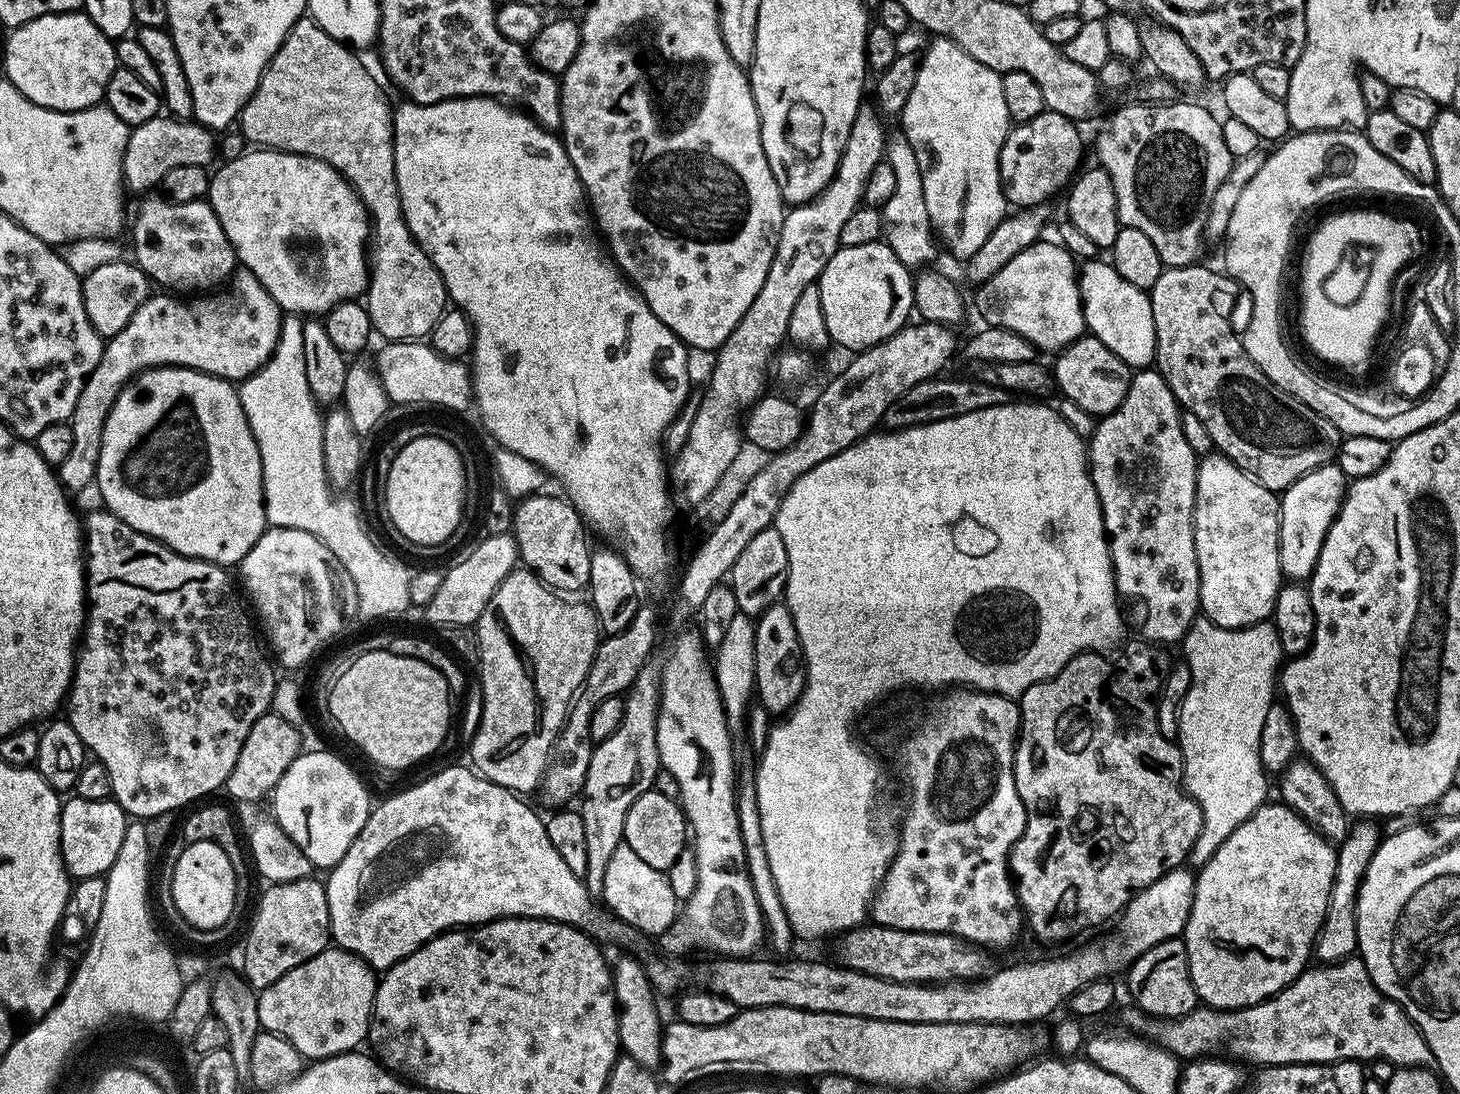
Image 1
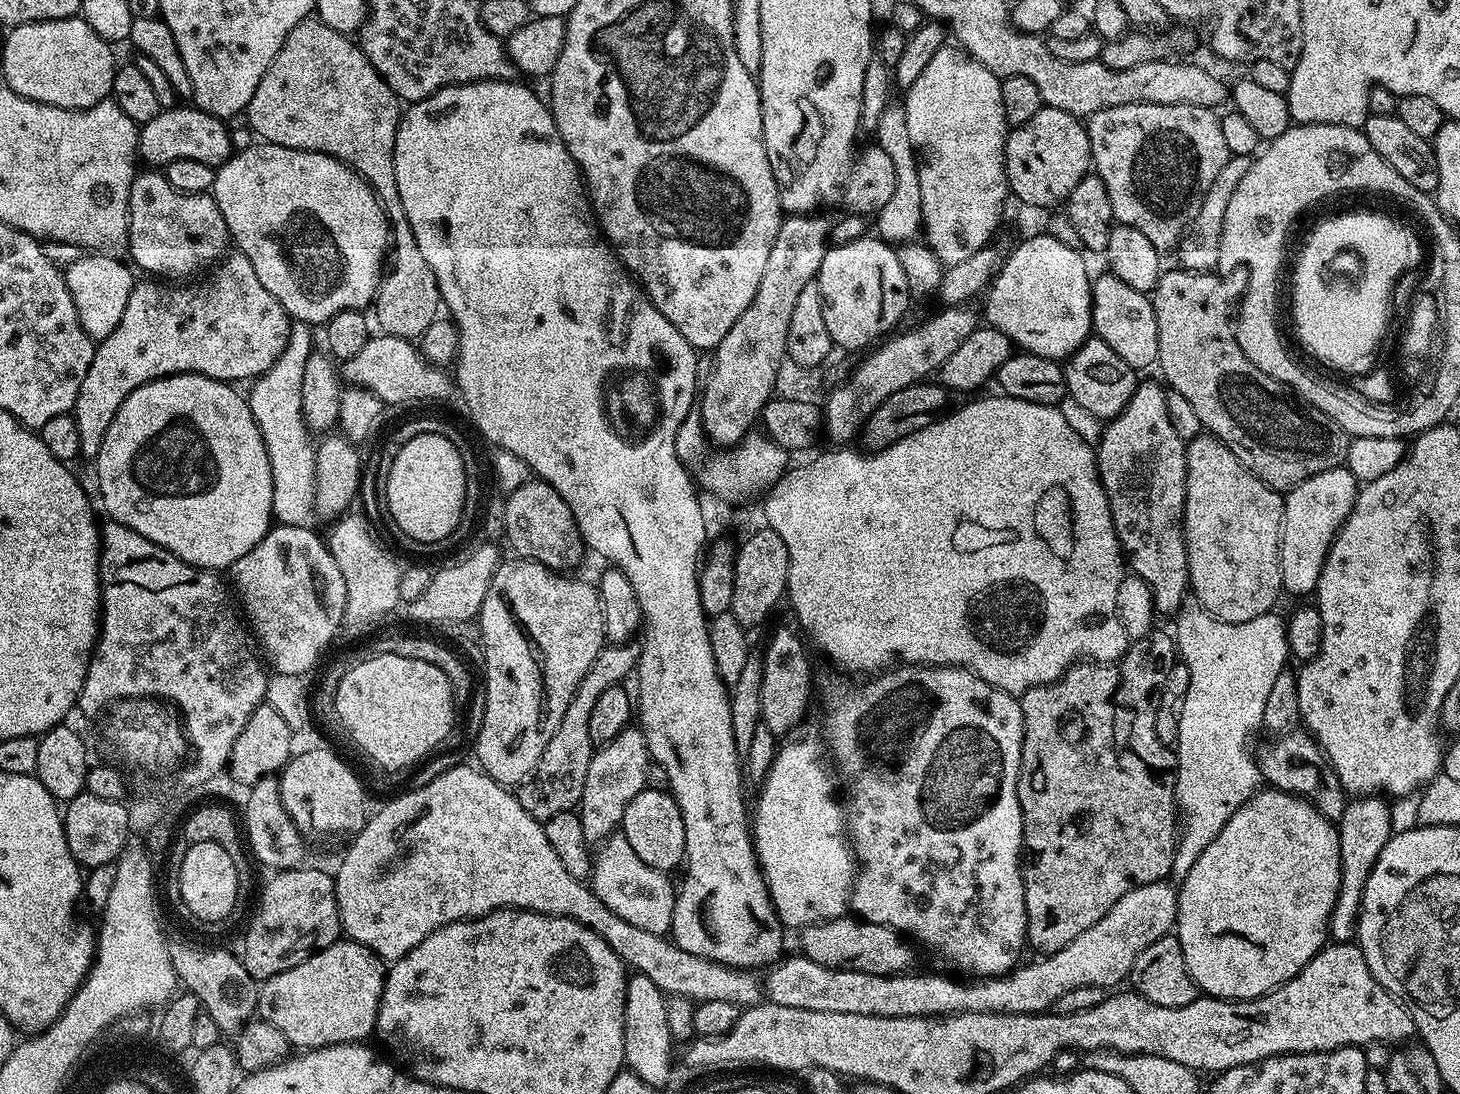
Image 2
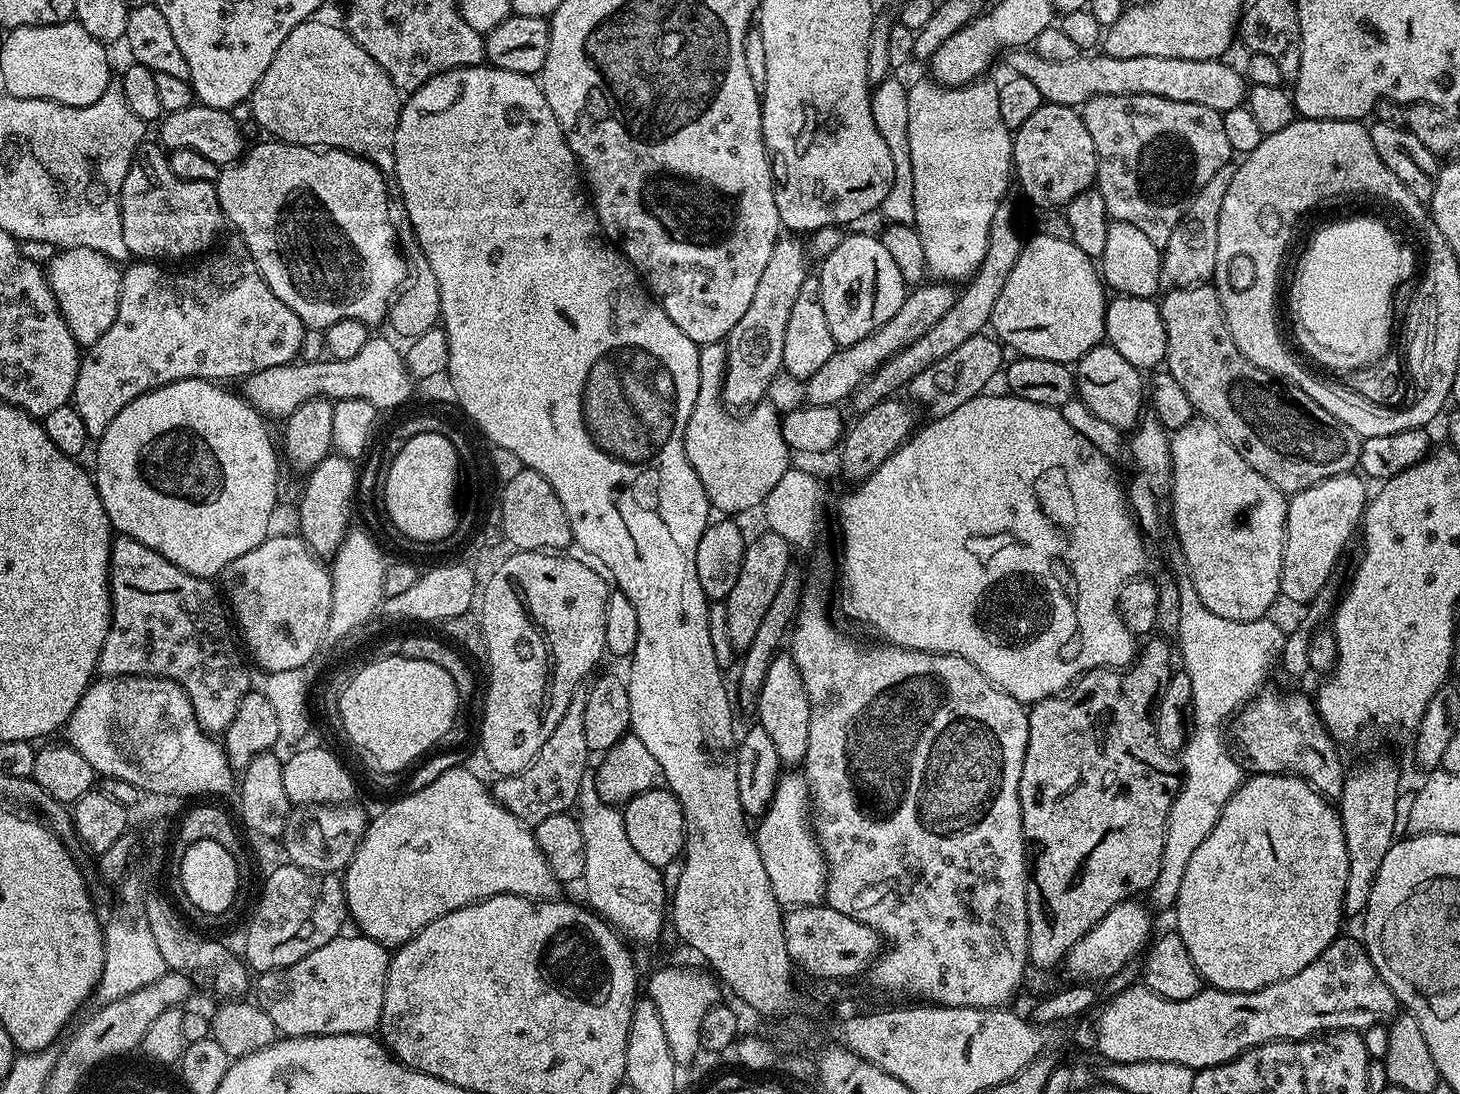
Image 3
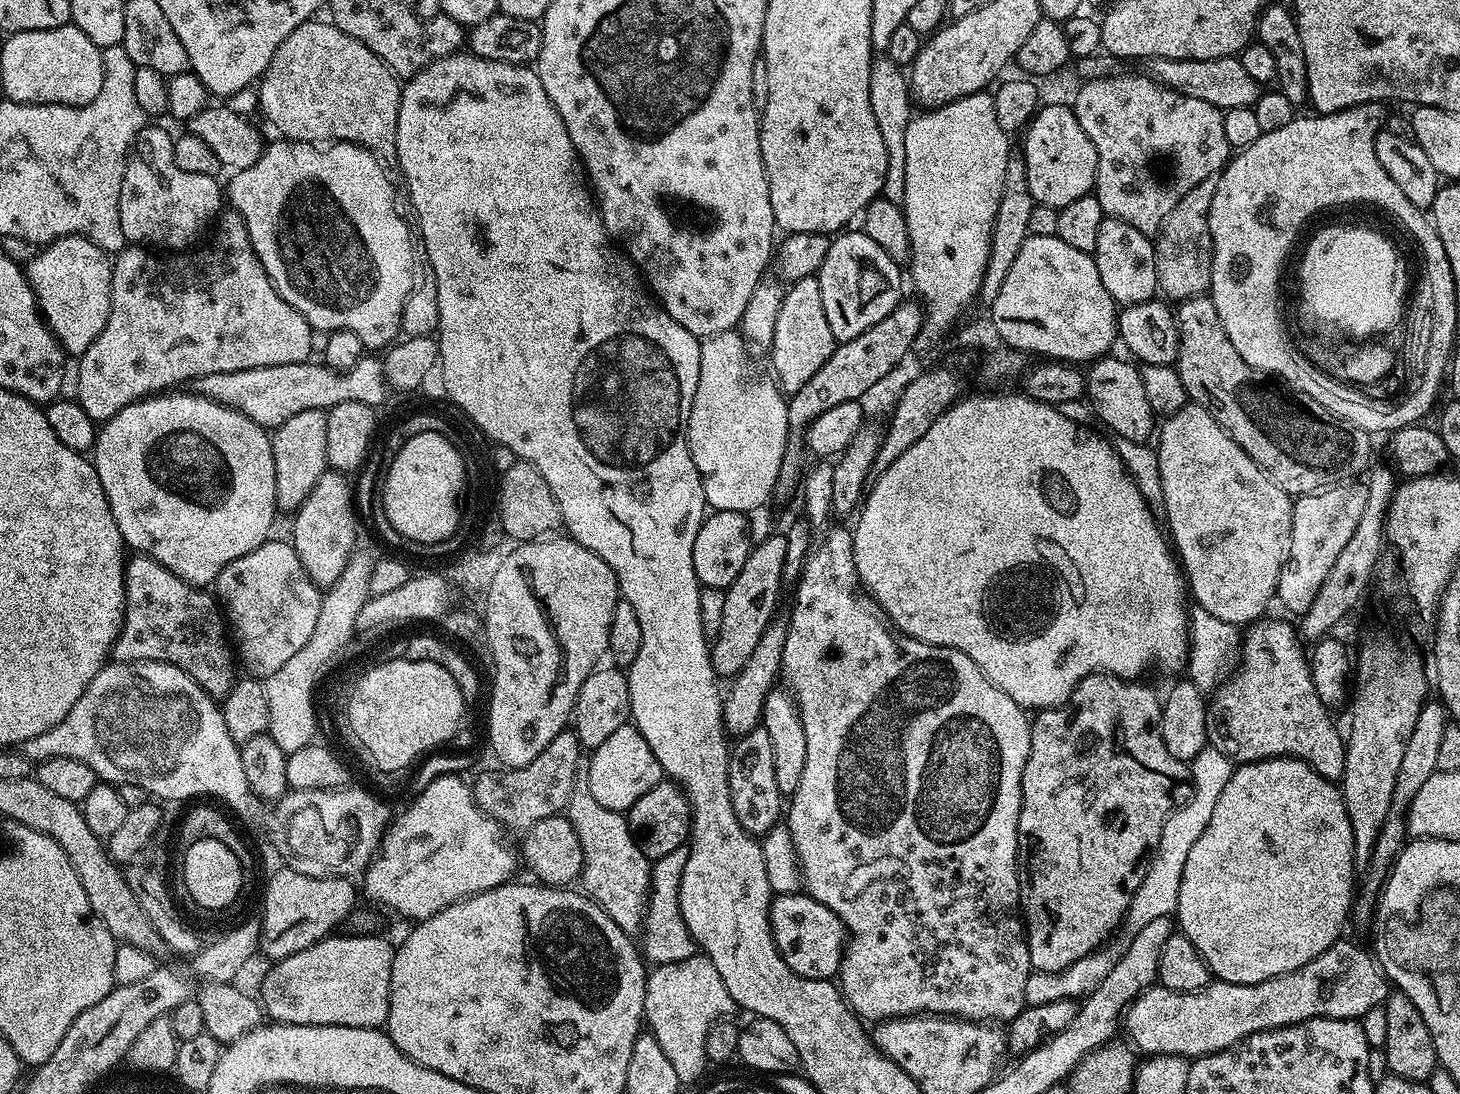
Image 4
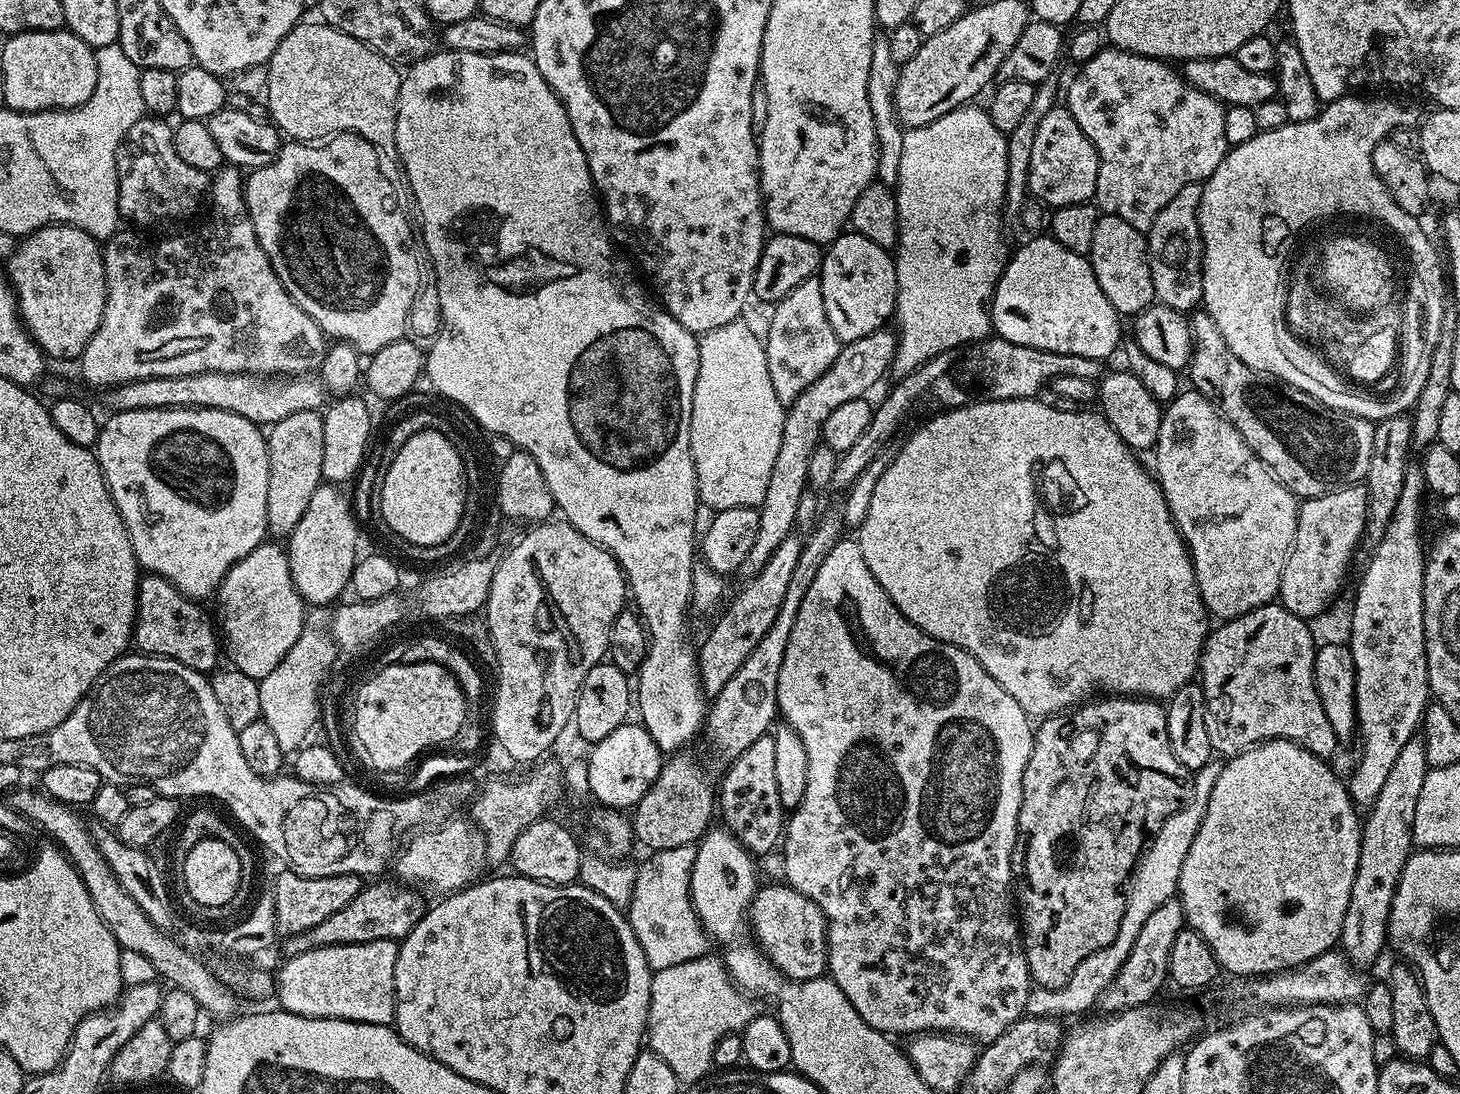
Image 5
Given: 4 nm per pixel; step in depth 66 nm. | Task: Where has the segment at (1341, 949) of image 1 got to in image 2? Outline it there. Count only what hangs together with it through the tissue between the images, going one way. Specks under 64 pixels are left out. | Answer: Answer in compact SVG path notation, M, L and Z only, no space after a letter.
M1383 795L1358 796L1349 799L1344 806L1342 818L1338 821L1340 829L1340 885L1334 910L1330 914L1328 930L1336 942L1348 942L1357 935L1360 918L1360 903L1366 890L1366 882L1378 862L1378 854L1394 834L1392 828L1392 808Z

